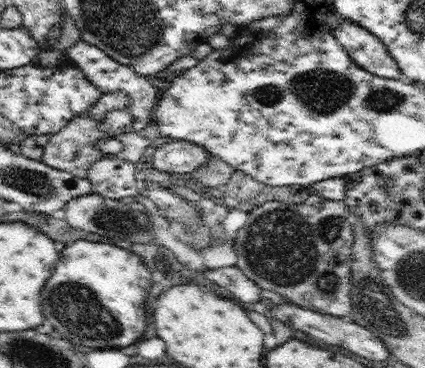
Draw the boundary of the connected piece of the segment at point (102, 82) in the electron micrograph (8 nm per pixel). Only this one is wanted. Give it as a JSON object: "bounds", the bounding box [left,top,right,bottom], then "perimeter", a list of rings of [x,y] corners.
{"bounds":[68,40,157,134],"perimeter":[[[78,40],[68,49],[68,55],[79,69],[96,85],[102,94],[111,92],[125,92],[129,94],[129,106],[125,109],[112,109],[106,116],[100,128],[111,134],[136,132],[153,121],[153,110],[157,107],[157,91],[147,76],[137,73],[132,67],[115,61],[109,54],[101,51],[96,45]]]}

